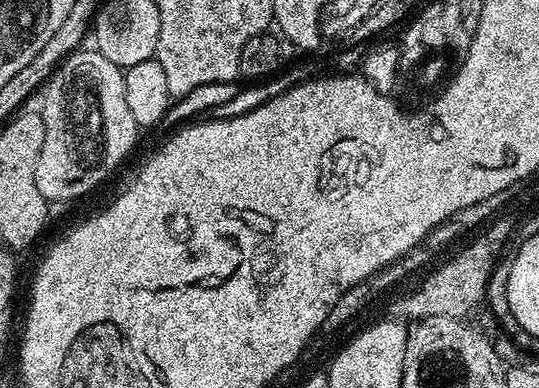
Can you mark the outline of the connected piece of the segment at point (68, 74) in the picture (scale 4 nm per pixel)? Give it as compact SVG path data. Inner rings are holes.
M85 47L70 53L56 69L53 76L40 90L41 106L39 112L43 119L43 147L35 163L35 187L50 203L73 201L85 197L92 189L97 189L117 169L117 164L128 155L137 141L139 127L127 108L125 74L121 66L111 63L102 53Z

